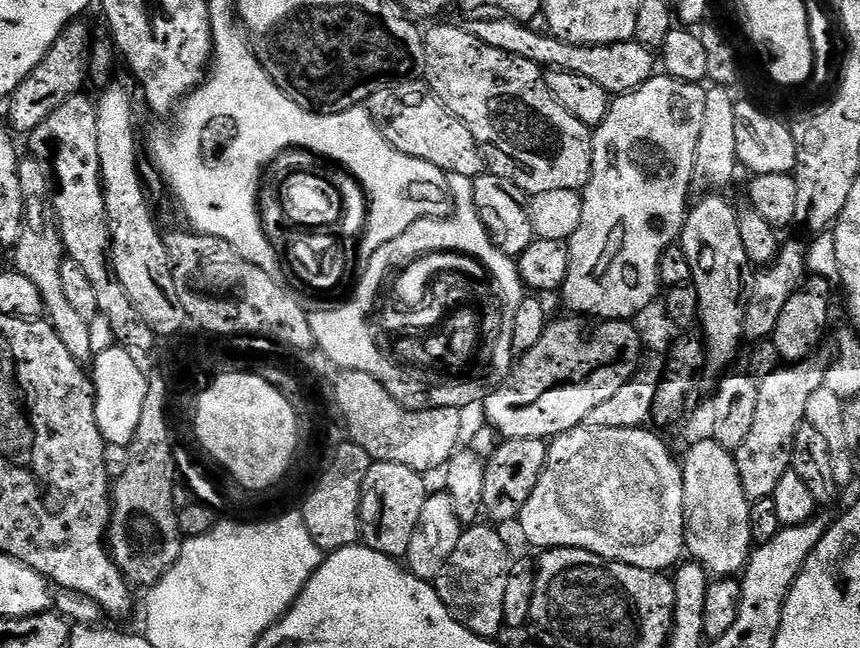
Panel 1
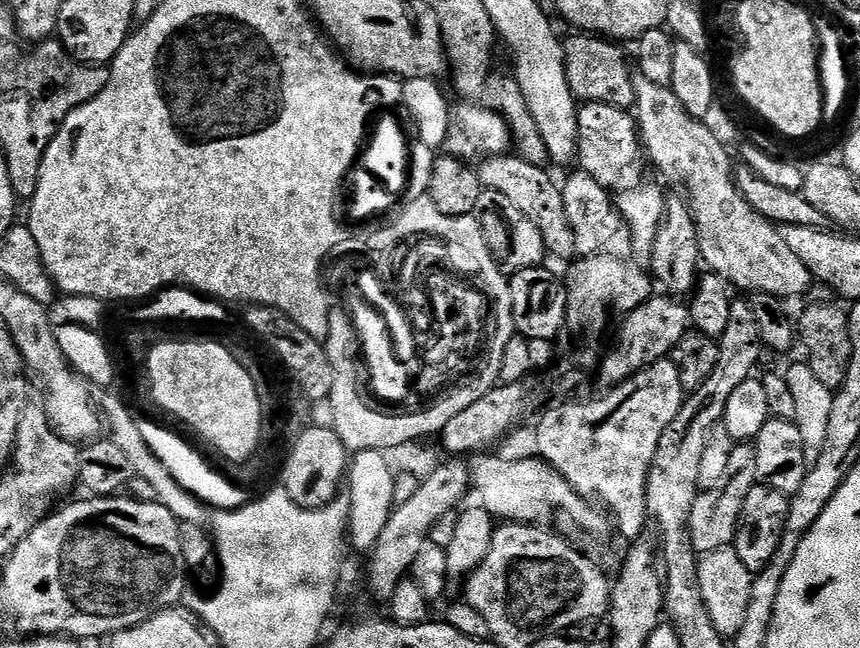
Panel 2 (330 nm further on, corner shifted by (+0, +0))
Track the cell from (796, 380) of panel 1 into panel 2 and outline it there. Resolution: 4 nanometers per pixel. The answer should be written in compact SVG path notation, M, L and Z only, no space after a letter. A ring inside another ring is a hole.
M748 442L737 443L718 486L703 489L694 502L694 510L690 510L690 542L694 542L696 553L713 552L735 545L742 502L746 502L746 494L750 494L750 490L758 483L757 474L755 447Z

